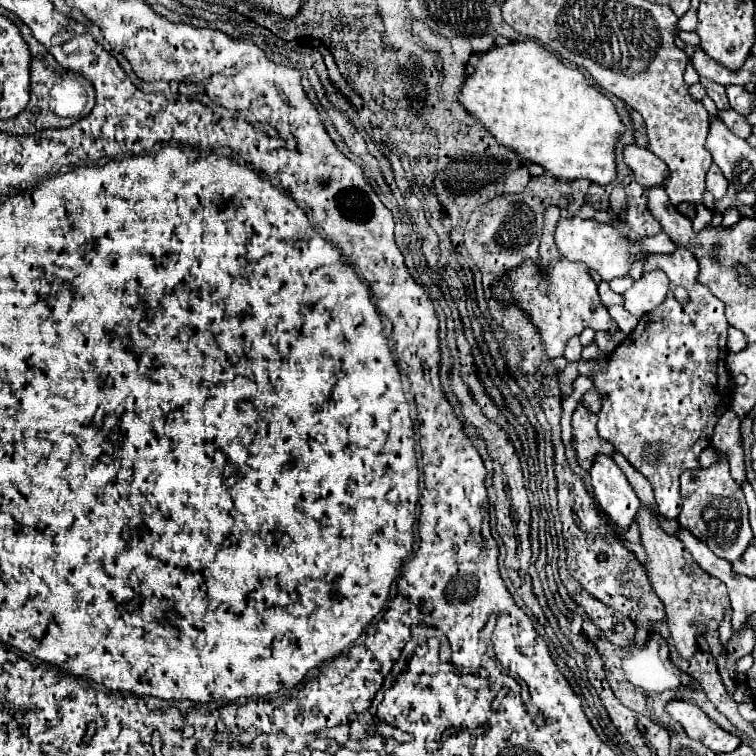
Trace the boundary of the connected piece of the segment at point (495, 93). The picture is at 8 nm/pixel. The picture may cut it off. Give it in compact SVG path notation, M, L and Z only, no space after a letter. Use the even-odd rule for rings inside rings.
M535 41L509 43L483 53L475 73L461 87L461 105L505 147L565 181L589 179L597 185L617 177L615 145L625 125L609 97L597 91L579 69L561 63Z

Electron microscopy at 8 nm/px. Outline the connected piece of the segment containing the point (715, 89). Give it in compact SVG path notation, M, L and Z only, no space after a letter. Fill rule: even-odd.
M701 79L701 85L705 87L705 91L707 91L707 95L715 101L715 105L717 105L717 109L719 111L723 111L723 109L729 109L729 101L727 101L727 95L725 95L725 87L723 85L719 85L719 83L715 83L715 81L711 81L711 79Z

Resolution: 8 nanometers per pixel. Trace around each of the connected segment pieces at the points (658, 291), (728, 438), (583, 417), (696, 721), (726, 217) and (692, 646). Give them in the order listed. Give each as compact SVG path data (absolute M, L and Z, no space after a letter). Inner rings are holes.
M663 271L645 273L639 281L633 283L631 289L627 289L621 295L623 307L631 315L641 319L647 311L655 309L659 303L665 301L667 289L669 289L669 281L667 281L667 275L663 275Z
M729 409L717 423L715 435L713 435L713 445L723 451L729 459L731 467L731 477L743 485L747 481L745 475L745 455L743 455L743 443L741 443L741 433L739 433L739 417Z
M583 403L577 405L571 425L573 425L573 445L577 451L577 461L583 469L591 469L599 453L609 457L615 453L615 447L609 441L603 441L595 429L597 415L589 413Z
M669 701L669 715L683 725L691 739L701 741L715 753L729 753L741 745L741 739L733 733L721 729L715 721L711 721L695 703L689 701Z
M737 205L727 207L727 209L725 209L725 213L723 213L723 227L731 227L731 225L735 225L741 217L743 217L741 207L737 207Z
M641 507L637 515L637 523L641 527L643 547L647 551L649 563L647 563L647 575L651 579L653 591L663 601L667 611L667 623L673 637L673 643L683 659L691 659L695 651L699 649L699 635L703 635L705 629L717 629L725 609L729 607L729 597L725 585L717 579L699 569L695 565L695 559L687 549L677 541L677 537L665 535L665 531L659 527L659 521L655 521L655 515L645 507Z

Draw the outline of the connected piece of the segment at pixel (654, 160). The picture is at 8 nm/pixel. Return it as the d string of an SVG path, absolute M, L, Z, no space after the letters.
M629 145L625 149L625 161L633 169L635 181L645 189L665 187L667 165L649 149L639 149L637 145Z

